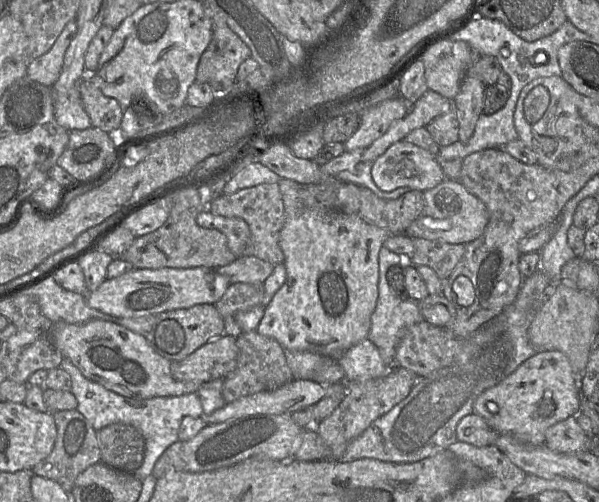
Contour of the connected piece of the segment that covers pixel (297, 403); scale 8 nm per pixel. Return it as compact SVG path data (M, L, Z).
M293 380L275 390L258 392L226 403L205 417L207 425L215 425L252 415L292 415L307 407L314 406L328 393L325 385L311 380Z

